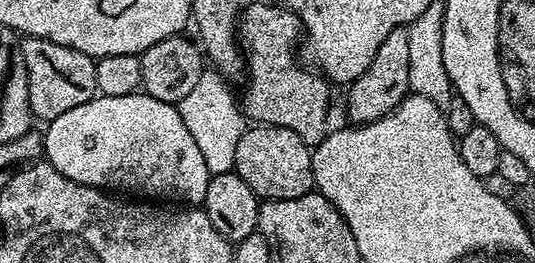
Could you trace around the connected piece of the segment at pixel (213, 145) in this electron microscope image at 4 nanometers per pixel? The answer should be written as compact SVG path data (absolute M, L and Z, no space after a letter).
M214 69L204 70L201 81L193 85L193 93L179 102L179 116L185 121L185 129L193 133L193 141L197 141L197 149L201 149L201 157L205 157L205 165L212 175L229 173L235 170L237 157L237 141L241 141L243 132L249 123L243 114L240 100L227 88L228 80Z

